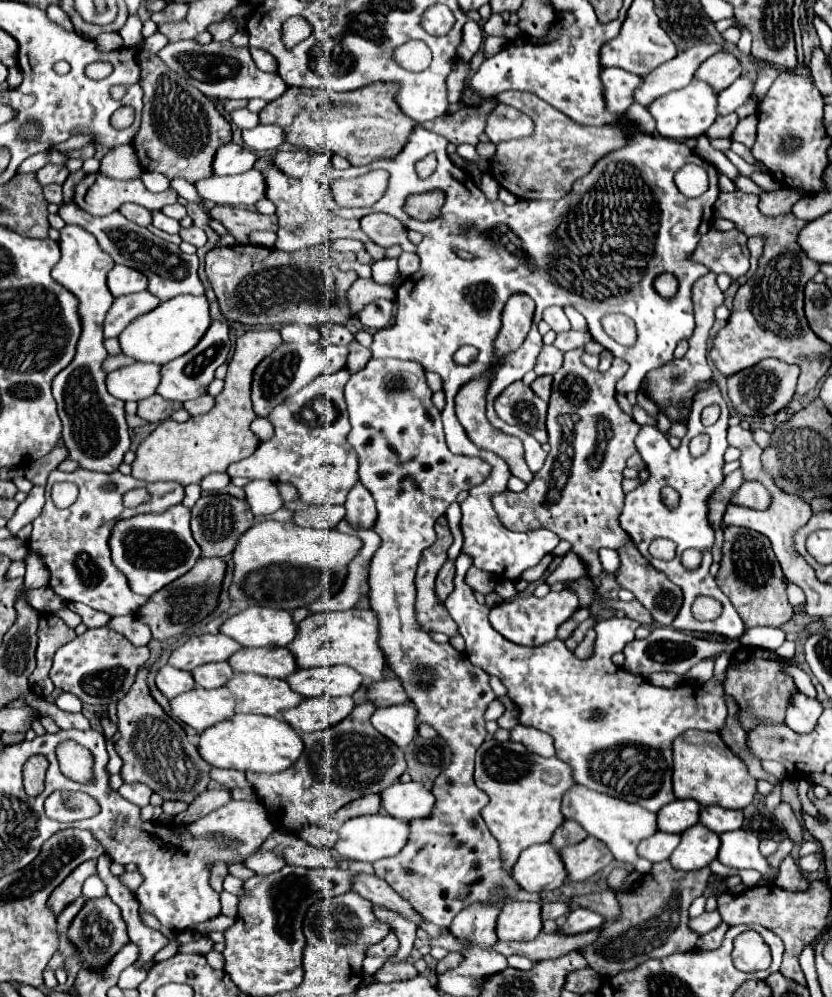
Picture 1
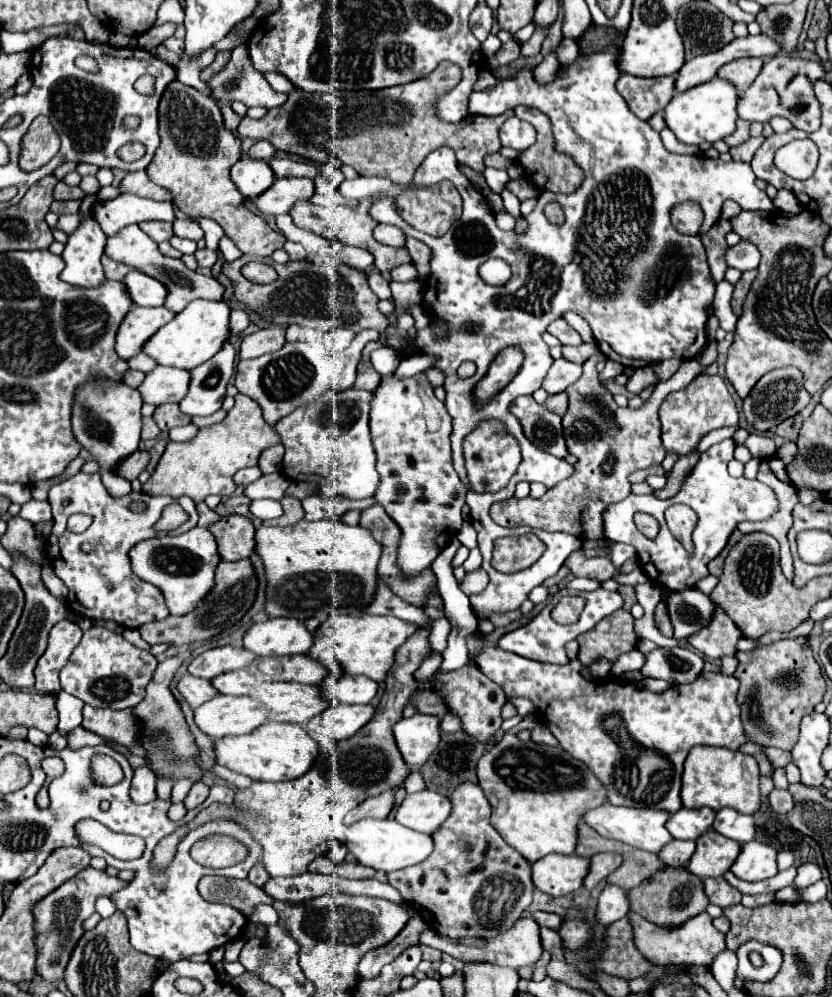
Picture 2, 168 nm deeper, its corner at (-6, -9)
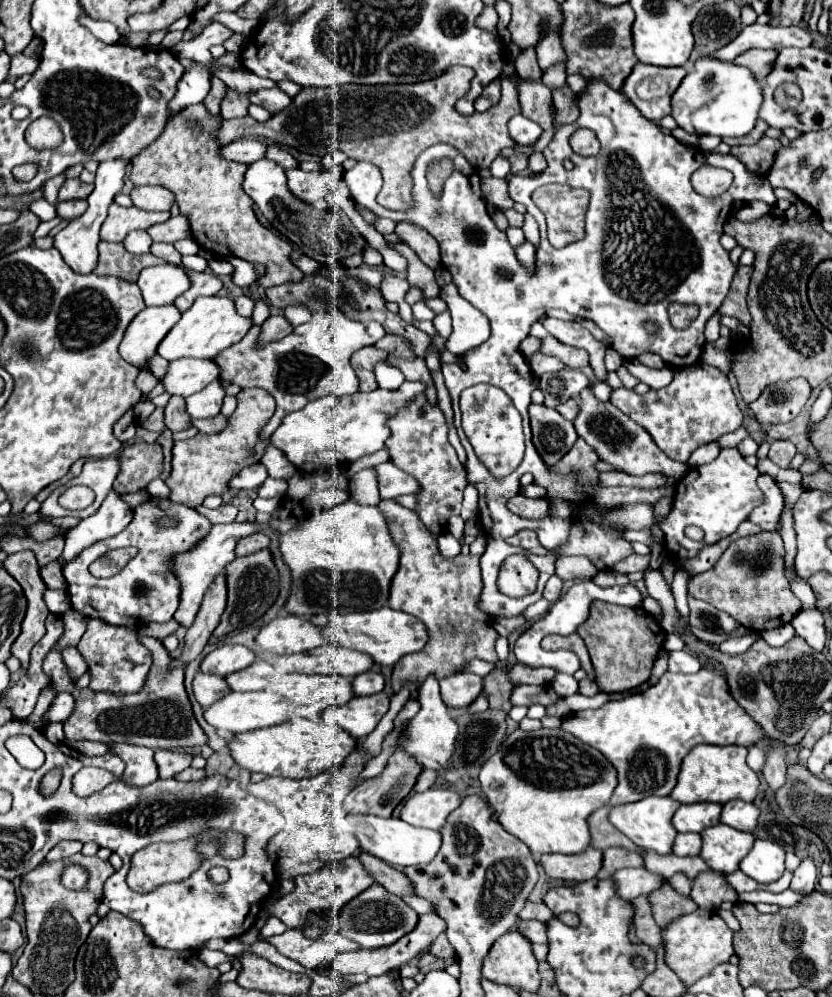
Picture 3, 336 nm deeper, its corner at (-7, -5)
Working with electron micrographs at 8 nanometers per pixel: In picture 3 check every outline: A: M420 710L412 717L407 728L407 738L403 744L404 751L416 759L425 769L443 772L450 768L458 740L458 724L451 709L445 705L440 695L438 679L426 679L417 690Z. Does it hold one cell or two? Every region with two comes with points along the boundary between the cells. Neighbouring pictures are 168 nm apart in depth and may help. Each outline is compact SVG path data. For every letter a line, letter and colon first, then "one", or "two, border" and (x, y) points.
A: one

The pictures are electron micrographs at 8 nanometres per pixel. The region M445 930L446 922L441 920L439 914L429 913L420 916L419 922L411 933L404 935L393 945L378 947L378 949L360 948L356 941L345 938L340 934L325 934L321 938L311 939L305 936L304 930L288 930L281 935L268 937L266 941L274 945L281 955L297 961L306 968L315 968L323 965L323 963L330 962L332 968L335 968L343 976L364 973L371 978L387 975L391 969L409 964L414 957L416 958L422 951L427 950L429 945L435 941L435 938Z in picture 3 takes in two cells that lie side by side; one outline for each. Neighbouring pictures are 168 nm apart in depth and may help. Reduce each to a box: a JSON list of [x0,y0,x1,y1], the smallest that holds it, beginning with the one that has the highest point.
[[330,913,446,978],[266,930,360,969]]

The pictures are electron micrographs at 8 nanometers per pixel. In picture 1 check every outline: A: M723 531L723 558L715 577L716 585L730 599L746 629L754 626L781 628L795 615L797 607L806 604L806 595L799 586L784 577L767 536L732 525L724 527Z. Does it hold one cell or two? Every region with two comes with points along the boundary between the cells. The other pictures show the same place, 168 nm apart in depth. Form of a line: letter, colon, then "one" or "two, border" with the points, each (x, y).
A: two, border (786, 579), (785, 594), (788, 603), (794, 609)

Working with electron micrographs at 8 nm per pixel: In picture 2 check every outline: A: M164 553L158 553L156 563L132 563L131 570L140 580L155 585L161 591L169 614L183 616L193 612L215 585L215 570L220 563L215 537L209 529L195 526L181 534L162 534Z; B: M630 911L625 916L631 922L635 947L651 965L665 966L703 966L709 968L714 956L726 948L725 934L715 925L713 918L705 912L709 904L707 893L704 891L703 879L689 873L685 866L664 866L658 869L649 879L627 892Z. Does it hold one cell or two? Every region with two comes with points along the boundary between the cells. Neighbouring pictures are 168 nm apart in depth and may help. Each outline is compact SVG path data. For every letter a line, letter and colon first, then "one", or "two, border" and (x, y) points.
A: one
B: two, border (630, 911), (637, 912), (653, 924), (663, 927), (678, 926), (692, 916), (704, 912)

